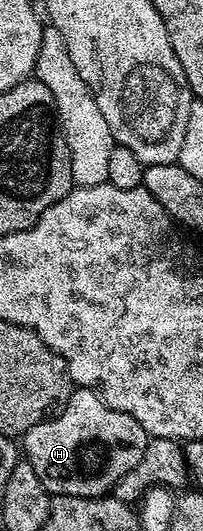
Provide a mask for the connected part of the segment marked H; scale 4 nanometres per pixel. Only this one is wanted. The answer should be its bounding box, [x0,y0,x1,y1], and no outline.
[23,386,150,497]

